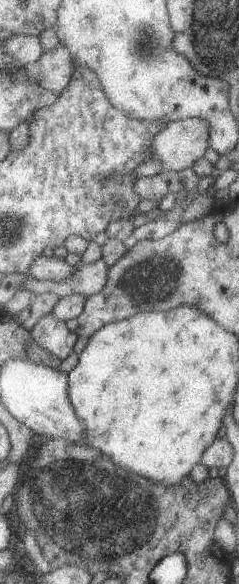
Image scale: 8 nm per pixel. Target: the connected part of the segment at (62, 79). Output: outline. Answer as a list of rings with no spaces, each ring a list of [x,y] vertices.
[[[61,45],[55,51],[45,52],[40,59],[40,84],[58,96],[71,83],[76,65],[67,46]]]

